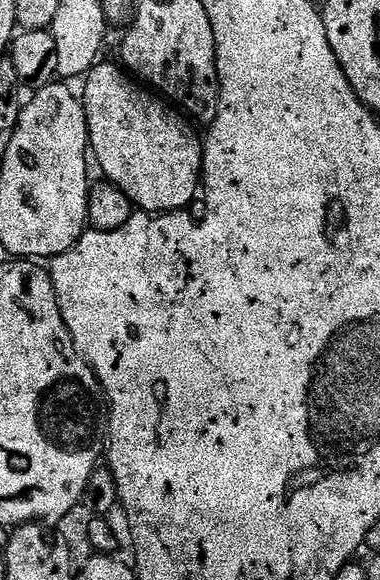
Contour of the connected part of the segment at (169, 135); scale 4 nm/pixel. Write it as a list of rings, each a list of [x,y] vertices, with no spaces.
[[[117,62],[94,64],[83,83],[89,146],[96,167],[98,164],[105,171],[104,179],[113,183],[140,211],[150,214],[177,214],[196,196],[198,199],[203,140],[189,132],[181,121],[182,113],[138,83]]]

